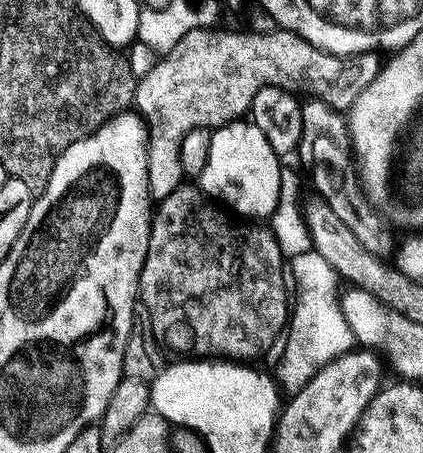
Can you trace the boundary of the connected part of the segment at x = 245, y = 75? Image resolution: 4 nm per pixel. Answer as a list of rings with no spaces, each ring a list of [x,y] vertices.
[[[275,28],[261,34],[243,34],[240,30],[218,29],[186,32],[172,48],[157,57],[145,75],[138,78],[134,106],[144,119],[148,131],[148,189],[153,199],[165,198],[171,190],[182,184],[185,172],[180,166],[180,145],[186,132],[199,126],[226,126],[243,119],[251,111],[254,96],[258,96],[258,92],[267,86],[290,90],[309,99],[320,99],[333,108],[343,107],[346,100],[355,98],[362,87],[368,86],[382,65],[381,55],[369,52],[359,55],[360,66],[355,66],[352,63],[355,61],[338,54],[328,54],[289,30]]]

